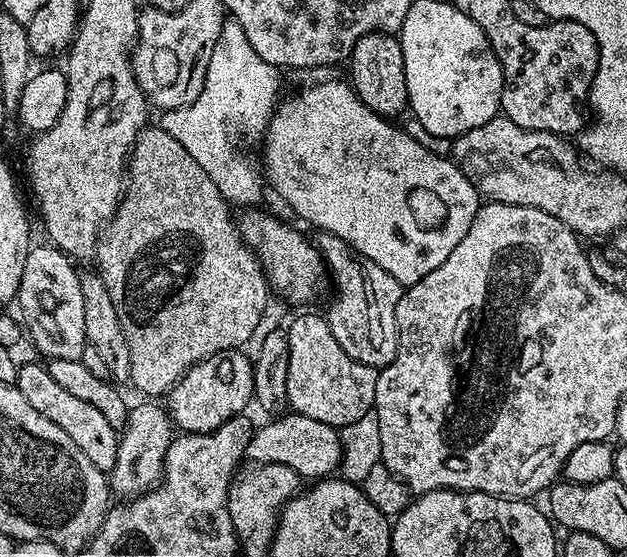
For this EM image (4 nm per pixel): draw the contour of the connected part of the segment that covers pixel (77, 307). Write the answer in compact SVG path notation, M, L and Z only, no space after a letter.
M53 245L31 246L24 261L24 277L20 277L20 289L16 307L22 310L21 322L28 332L28 339L51 359L81 359L88 348L84 333L84 293L80 271L69 255Z

